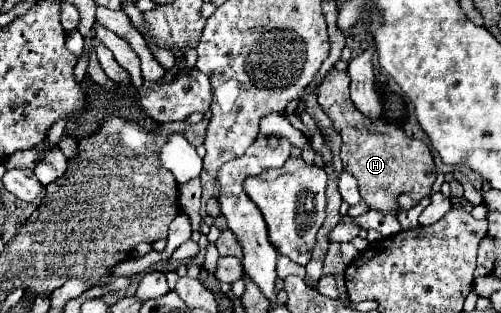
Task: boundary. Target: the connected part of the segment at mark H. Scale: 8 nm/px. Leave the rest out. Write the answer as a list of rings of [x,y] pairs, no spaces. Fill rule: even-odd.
[[[333,69],[319,85],[319,105],[331,117],[335,129],[343,137],[341,159],[345,169],[359,181],[361,199],[377,211],[399,213],[395,201],[401,193],[413,199],[423,199],[431,195],[431,185],[435,181],[435,163],[429,147],[423,141],[409,139],[403,129],[387,121],[369,121],[363,113],[355,109],[349,99],[349,75],[347,71]]]

